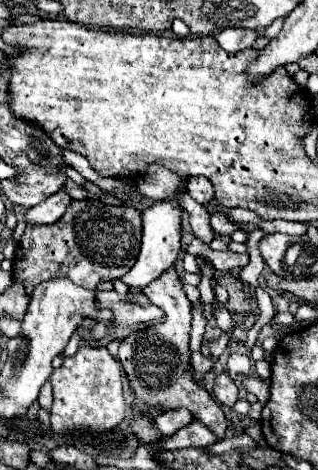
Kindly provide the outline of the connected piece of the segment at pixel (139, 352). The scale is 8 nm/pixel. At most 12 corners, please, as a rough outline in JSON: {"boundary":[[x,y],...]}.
{"boundary":[[176,266],[146,286],[162,324],[124,338],[122,362],[150,408],[186,408],[218,440],[220,404],[192,380],[188,302]]}

